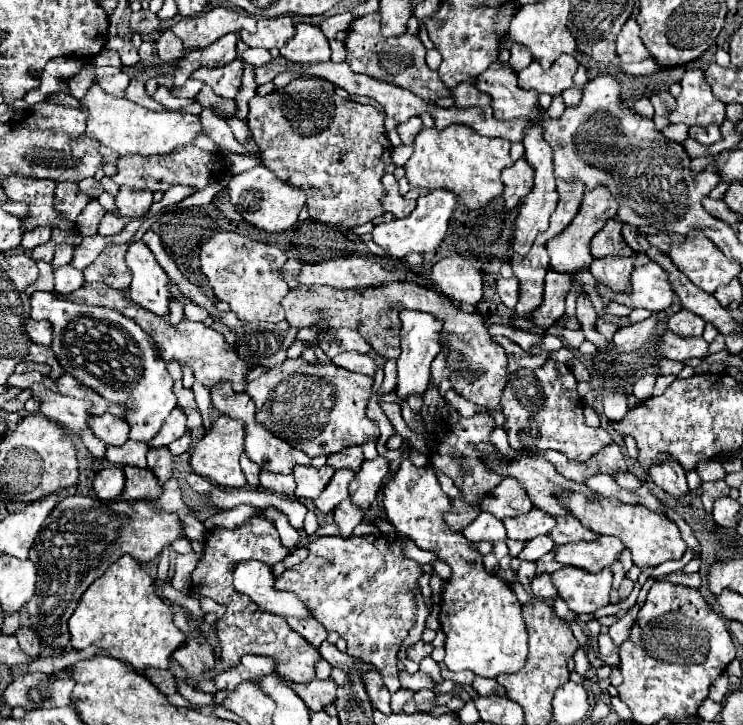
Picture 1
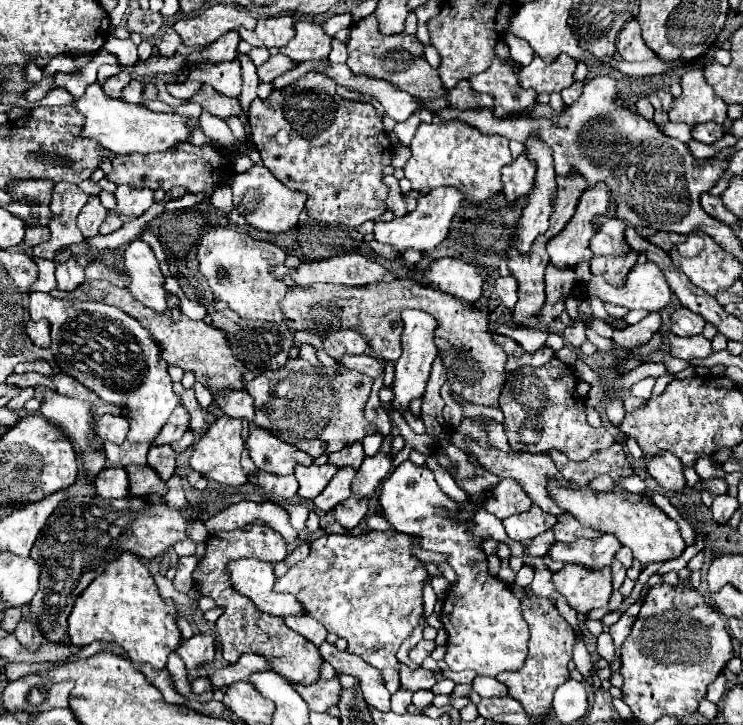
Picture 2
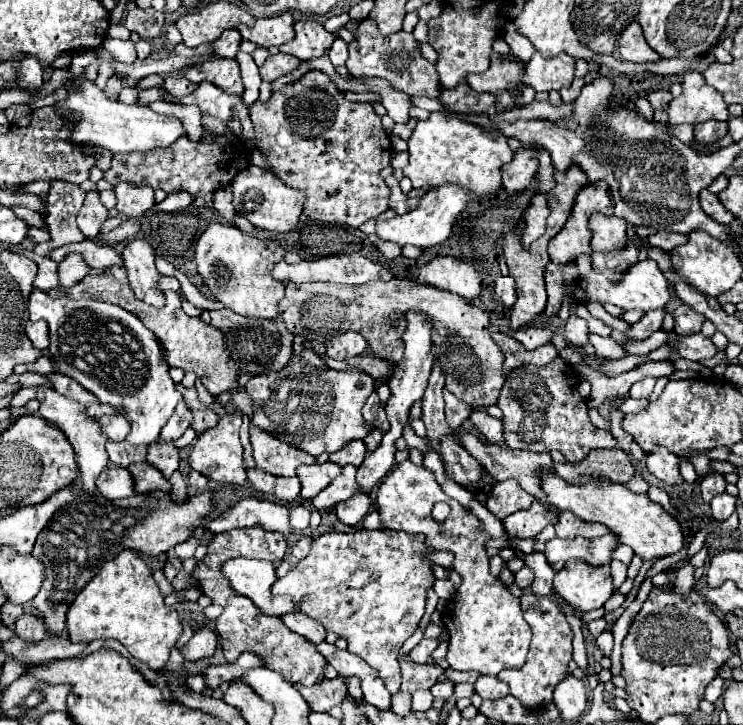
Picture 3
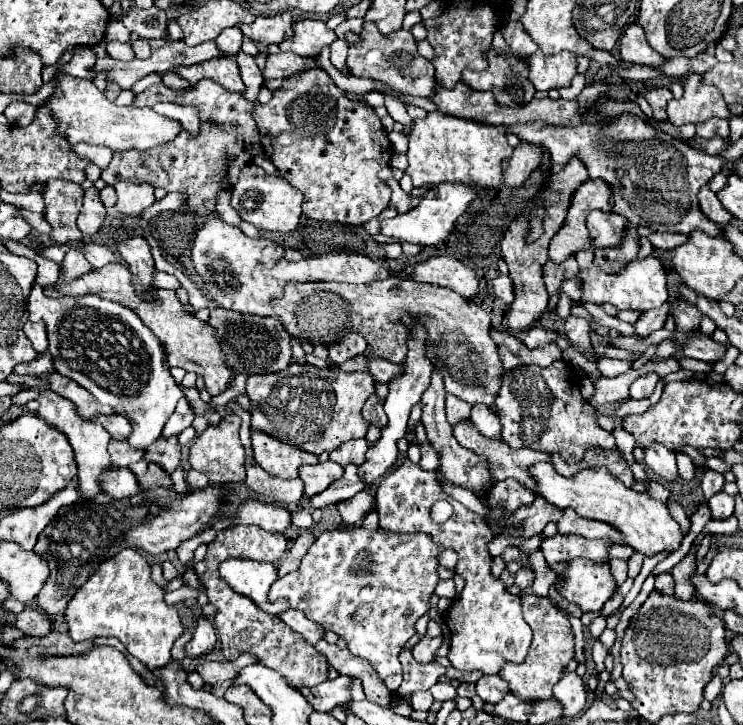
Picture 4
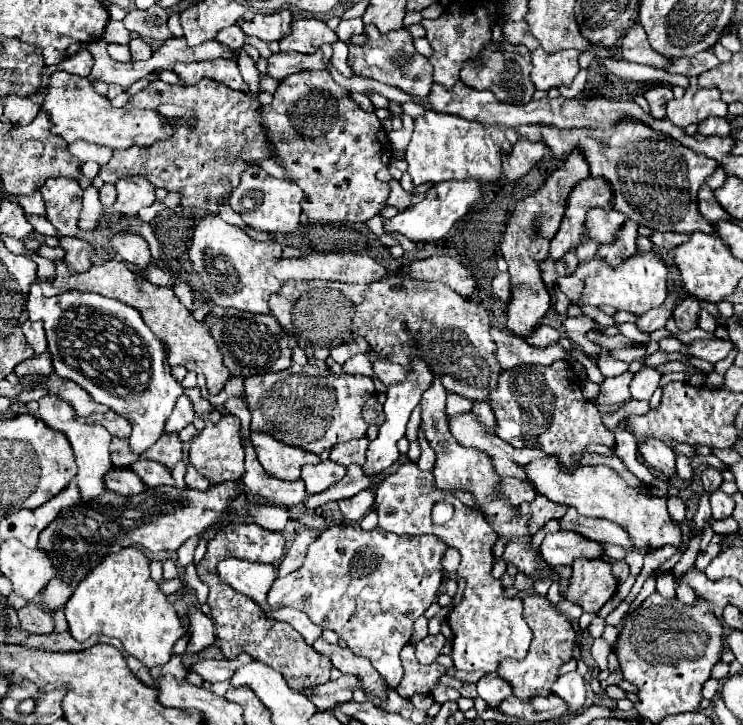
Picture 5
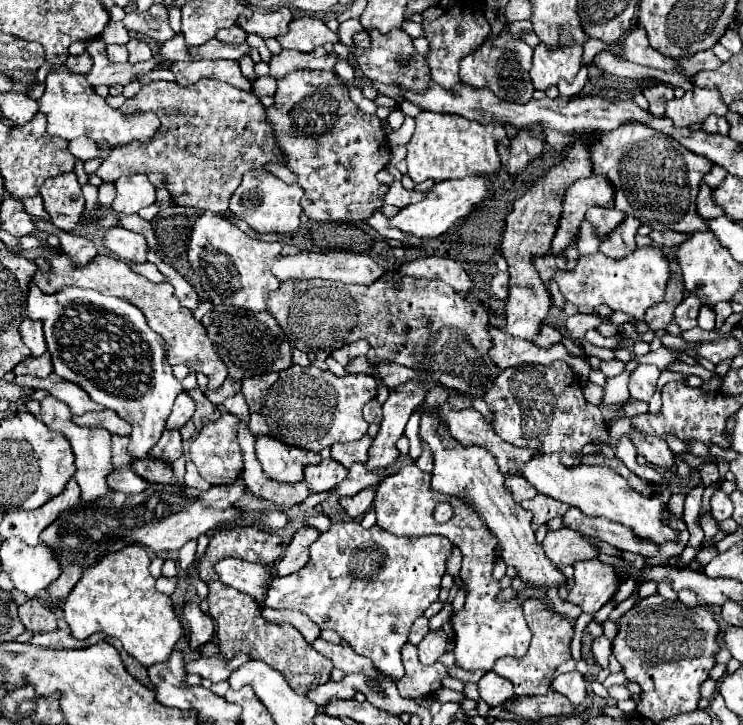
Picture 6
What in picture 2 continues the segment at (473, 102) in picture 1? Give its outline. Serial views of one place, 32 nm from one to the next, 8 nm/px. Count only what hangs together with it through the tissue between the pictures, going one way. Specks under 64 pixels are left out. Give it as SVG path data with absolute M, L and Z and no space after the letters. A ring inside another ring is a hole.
M462 80L458 82L456 88L446 90L446 98L454 110L482 110L482 108L494 110L494 96L472 90L468 80Z

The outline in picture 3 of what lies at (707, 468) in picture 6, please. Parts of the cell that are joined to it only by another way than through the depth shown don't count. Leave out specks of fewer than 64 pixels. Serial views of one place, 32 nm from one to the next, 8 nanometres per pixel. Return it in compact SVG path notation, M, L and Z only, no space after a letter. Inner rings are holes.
M718 472L706 474L706 476L702 478L702 482L700 482L700 490L702 490L704 502L710 502L716 494L722 494L724 488L726 488L726 480L724 480L724 476L718 474Z

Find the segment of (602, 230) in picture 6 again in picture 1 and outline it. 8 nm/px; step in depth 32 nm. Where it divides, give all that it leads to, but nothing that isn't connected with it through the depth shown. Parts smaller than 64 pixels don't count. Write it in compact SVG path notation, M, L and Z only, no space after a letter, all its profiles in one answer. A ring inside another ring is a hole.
M606 220L604 228L600 232L596 232L596 236L592 238L592 244L590 244L594 258L602 258L608 254L616 254L616 256L632 254L632 248L622 238L622 226L624 226L624 222L620 222L620 220Z

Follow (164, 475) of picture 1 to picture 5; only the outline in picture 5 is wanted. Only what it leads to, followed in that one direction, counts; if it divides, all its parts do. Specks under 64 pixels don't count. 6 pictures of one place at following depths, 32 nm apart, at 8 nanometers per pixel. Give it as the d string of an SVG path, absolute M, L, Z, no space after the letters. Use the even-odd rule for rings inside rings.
M164 434L144 456L164 464L166 468L172 468L182 458L182 442L178 434Z

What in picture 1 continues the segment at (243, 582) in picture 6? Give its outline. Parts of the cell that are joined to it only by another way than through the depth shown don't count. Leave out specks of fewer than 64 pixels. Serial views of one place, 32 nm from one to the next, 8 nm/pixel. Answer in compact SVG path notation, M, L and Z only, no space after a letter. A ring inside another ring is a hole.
M246 560L234 566L234 588L240 594L252 598L252 602L262 610L278 616L306 618L310 610L292 592L274 590L276 576L268 564L258 560Z

